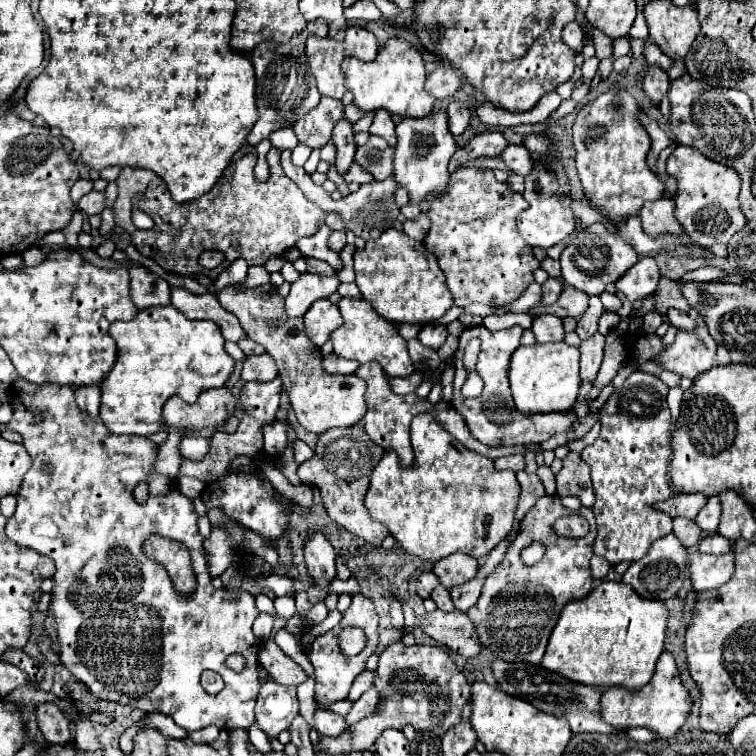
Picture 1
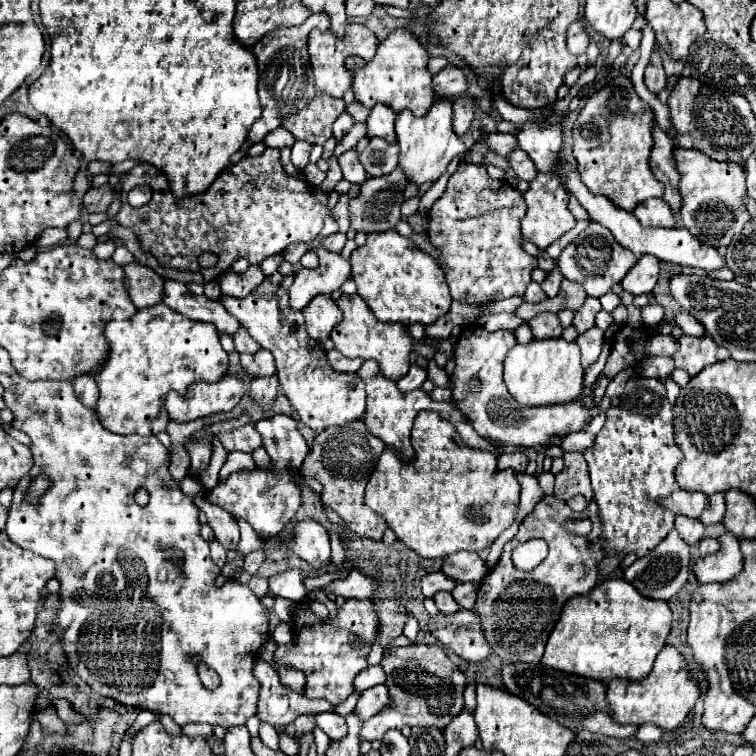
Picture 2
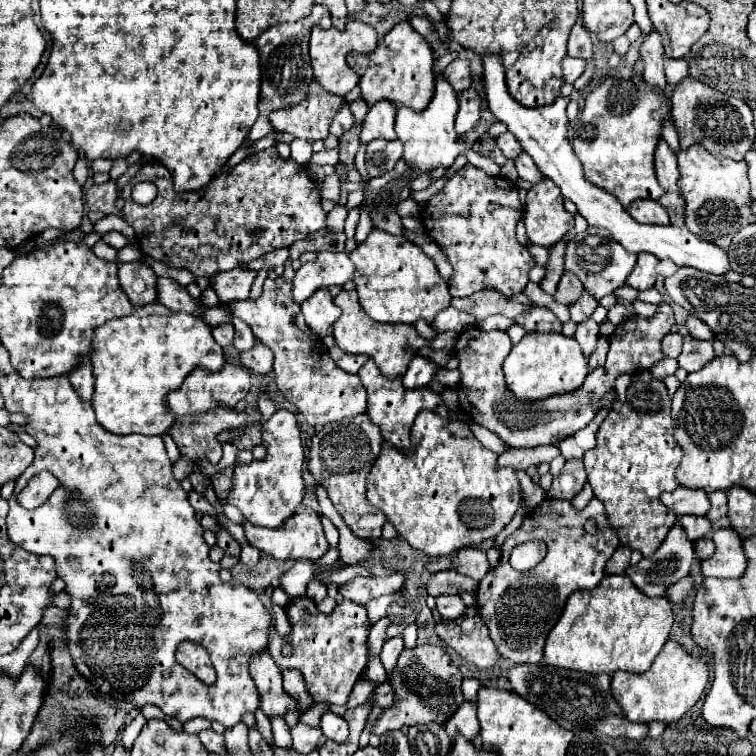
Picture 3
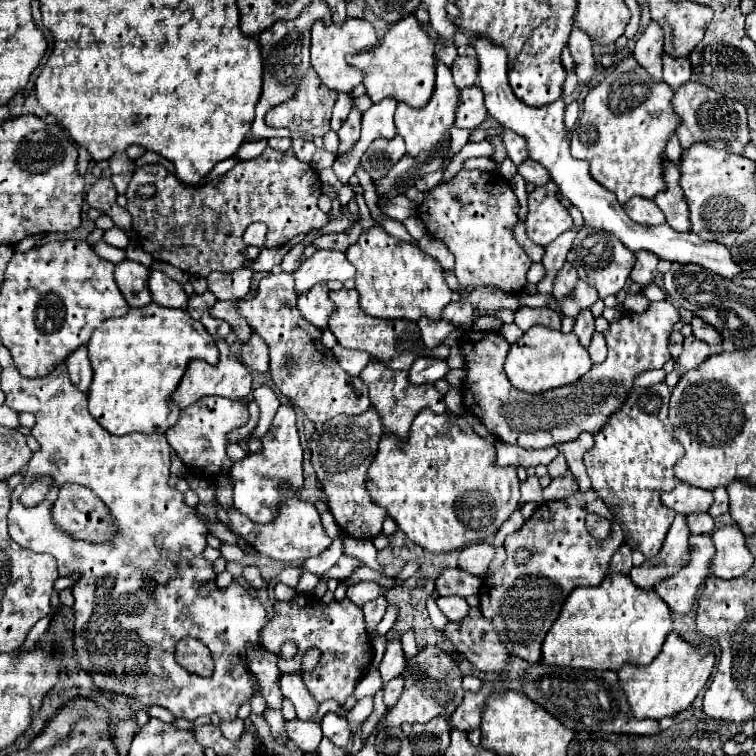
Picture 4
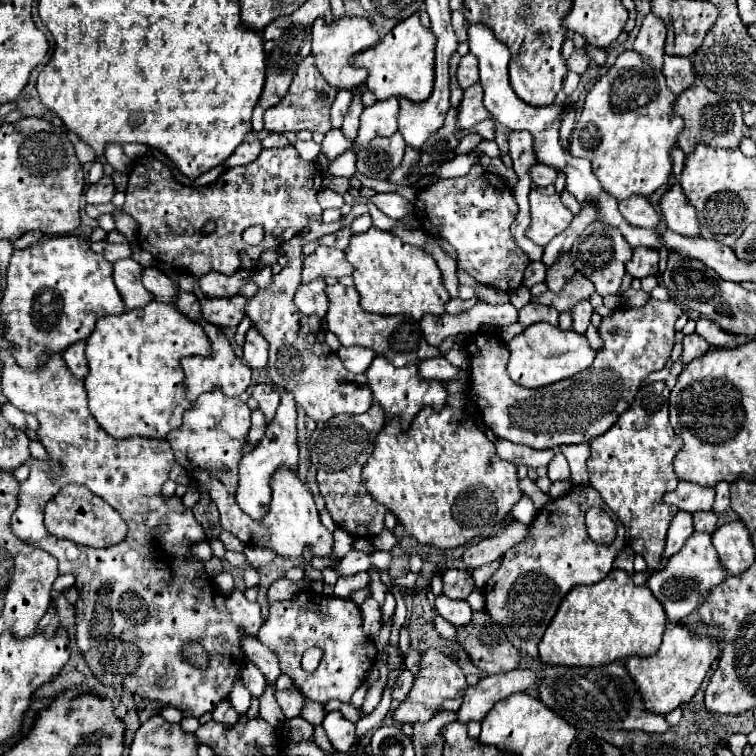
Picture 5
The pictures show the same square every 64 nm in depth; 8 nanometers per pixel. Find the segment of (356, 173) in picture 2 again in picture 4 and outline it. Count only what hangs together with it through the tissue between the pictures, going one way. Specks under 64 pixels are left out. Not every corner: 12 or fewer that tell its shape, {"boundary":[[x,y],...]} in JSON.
{"boundary":[[354,106],[338,130],[340,152],[360,138],[360,114]]}

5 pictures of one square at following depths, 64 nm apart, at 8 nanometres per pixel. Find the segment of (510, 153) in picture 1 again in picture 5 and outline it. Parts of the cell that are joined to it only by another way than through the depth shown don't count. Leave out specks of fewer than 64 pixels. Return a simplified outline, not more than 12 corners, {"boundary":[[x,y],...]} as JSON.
{"boundary":[[536,164],[530,170],[536,186],[550,186],[558,172],[550,166]]}

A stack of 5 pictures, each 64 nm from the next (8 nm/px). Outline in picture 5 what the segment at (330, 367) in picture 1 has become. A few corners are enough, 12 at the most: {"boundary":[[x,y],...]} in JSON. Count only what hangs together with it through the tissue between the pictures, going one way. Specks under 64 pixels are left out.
{"boundary":[[338,348],[342,364],[356,374],[370,368],[370,348]]}

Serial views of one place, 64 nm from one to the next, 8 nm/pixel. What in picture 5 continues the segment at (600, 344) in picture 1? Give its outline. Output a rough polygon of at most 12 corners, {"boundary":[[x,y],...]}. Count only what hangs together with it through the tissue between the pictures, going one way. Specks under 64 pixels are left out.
{"boundary":[[580,300],[572,308],[574,330],[584,334],[590,316],[592,304]]}

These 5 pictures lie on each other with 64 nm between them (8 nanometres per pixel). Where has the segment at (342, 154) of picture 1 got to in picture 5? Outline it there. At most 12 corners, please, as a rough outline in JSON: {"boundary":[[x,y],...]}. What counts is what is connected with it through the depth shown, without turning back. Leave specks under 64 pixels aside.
{"boundary":[[340,90],[332,104],[332,128],[340,128],[348,104],[350,90]]}

